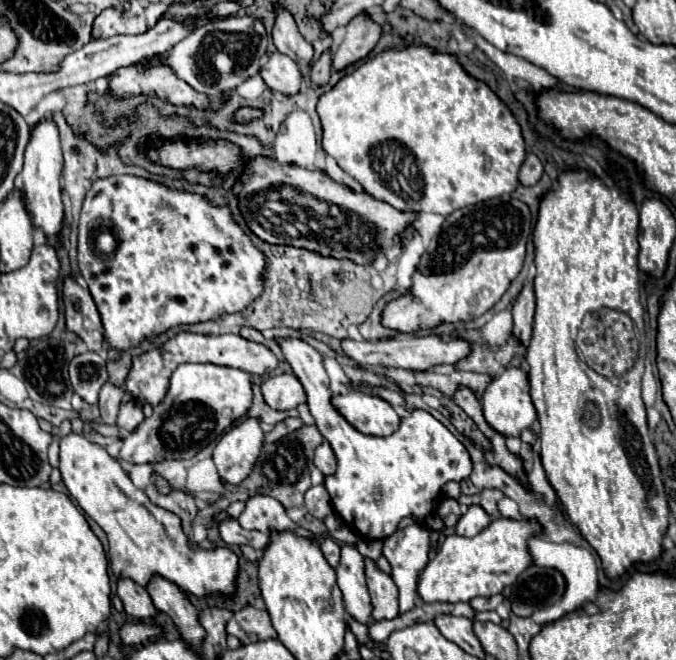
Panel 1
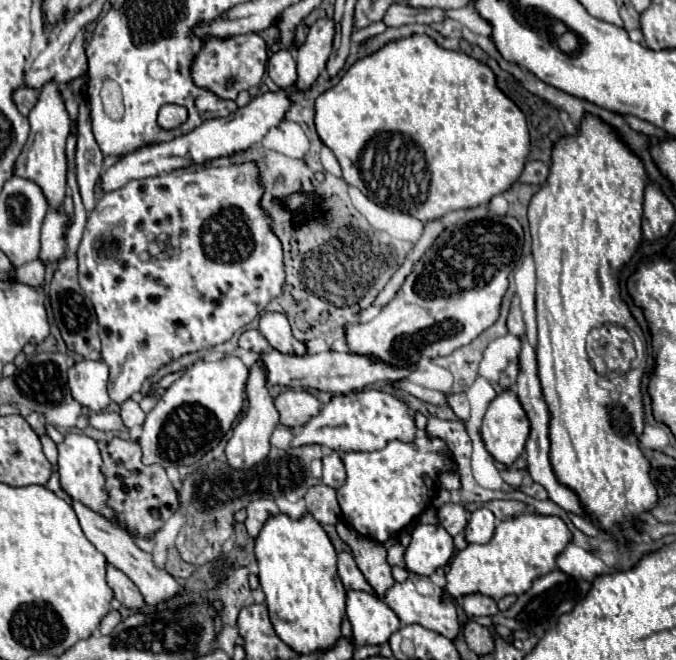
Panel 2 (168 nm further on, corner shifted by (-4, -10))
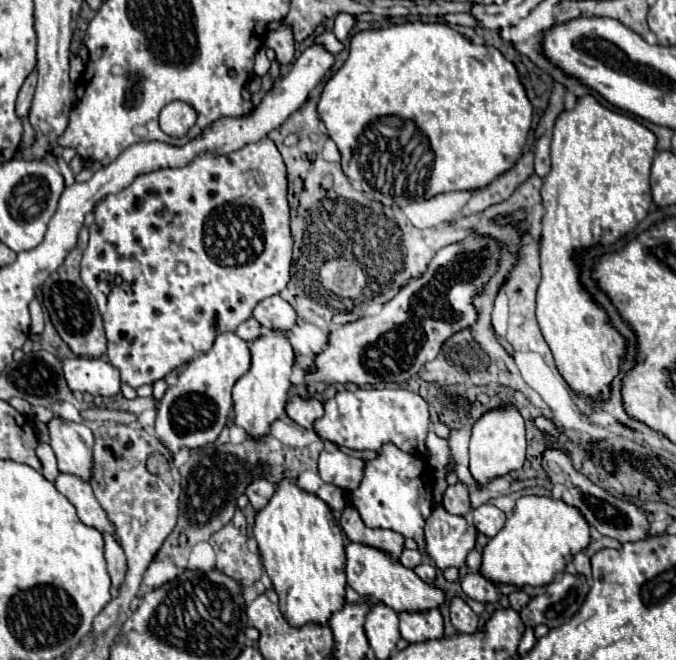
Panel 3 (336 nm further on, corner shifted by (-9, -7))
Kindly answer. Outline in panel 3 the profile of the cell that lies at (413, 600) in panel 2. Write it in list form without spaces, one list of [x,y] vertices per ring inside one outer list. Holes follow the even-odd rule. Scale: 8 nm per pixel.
[[[348,543],[346,577],[348,577],[348,585],[354,591],[358,591],[364,597],[376,599],[384,605],[390,605],[394,611],[426,611],[426,609],[434,609],[438,603],[444,601],[442,589],[424,583],[412,569],[392,559],[390,553],[364,543]]]

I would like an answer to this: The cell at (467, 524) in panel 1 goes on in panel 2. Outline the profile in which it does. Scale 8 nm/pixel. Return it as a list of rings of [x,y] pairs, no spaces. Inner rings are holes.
[[[479,508],[471,514],[471,518],[465,526],[465,540],[471,544],[485,544],[491,540],[495,526],[497,526],[497,520],[495,520],[493,512],[487,508]]]

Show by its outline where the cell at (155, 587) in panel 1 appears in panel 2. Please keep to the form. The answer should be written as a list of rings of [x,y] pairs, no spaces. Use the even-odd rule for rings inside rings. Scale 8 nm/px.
[[[73,502],[73,510],[75,510],[75,514],[77,514],[79,522],[81,522],[81,528],[83,528],[85,536],[89,538],[89,542],[91,542],[101,554],[105,554],[105,558],[107,558],[107,562],[109,562],[111,566],[119,568],[121,572],[125,572],[125,574],[133,580],[133,584],[141,590],[141,594],[143,594],[143,598],[145,598],[147,604],[157,606],[157,604],[167,602],[167,600],[171,600],[173,596],[177,596],[177,594],[183,592],[183,586],[181,586],[165,568],[155,566],[151,554],[141,552],[141,550],[135,546],[133,538],[131,538],[125,530],[109,524],[109,520],[105,520],[101,514],[85,508],[85,506],[79,504],[79,502]]]

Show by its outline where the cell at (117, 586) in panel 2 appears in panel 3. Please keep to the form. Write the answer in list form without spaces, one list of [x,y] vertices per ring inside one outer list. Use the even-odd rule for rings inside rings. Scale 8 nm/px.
[[[104,533],[106,541],[106,563],[108,563],[108,573],[112,577],[112,585],[118,587],[122,579],[126,577],[126,555],[120,547],[120,543],[114,539],[114,535]]]

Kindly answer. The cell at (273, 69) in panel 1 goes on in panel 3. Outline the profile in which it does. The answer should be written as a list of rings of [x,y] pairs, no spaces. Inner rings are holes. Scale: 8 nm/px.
[[[282,23],[278,29],[266,33],[266,47],[270,47],[276,53],[276,59],[280,65],[290,65],[294,59],[294,35],[292,27],[288,23]]]

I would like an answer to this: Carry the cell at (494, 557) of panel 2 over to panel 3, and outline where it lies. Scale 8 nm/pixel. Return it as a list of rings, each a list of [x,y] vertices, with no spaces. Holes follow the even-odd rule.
[[[522,495],[504,529],[484,547],[480,573],[490,581],[542,587],[552,581],[552,573],[562,573],[568,561],[586,549],[590,541],[590,525],[576,507],[546,495]]]

